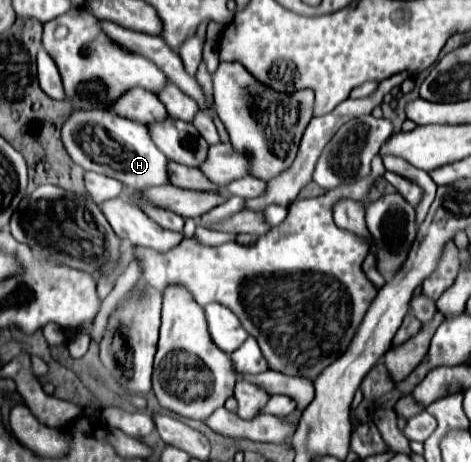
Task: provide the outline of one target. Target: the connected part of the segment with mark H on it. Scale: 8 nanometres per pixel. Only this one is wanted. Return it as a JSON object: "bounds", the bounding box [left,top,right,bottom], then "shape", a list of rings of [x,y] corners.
{"bounds":[62,109,168,189],"shape":[[[76,109],[62,123],[62,143],[70,159],[86,171],[104,173],[112,179],[122,181],[130,189],[146,189],[154,185],[166,185],[168,181],[168,159],[154,145],[148,129],[142,123],[124,119],[106,109]]]}

